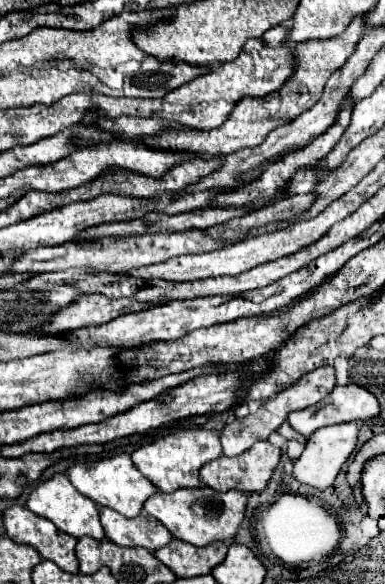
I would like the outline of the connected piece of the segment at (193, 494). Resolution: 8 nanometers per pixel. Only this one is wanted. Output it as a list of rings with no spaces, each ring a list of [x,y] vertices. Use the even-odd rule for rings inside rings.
[[[199,487],[199,489],[177,489],[175,493],[155,493],[151,495],[145,505],[143,505],[143,511],[151,517],[155,517],[157,521],[161,521],[175,539],[181,539],[181,541],[187,541],[187,543],[193,543],[193,545],[209,545],[213,541],[231,541],[233,535],[237,533],[241,521],[243,521],[243,515],[245,515],[245,505],[247,505],[247,497],[241,493],[241,491],[225,491],[225,493],[219,493],[219,491],[213,491],[209,487]],[[197,497],[207,497],[209,501],[215,501],[219,507],[221,507],[221,513],[219,515],[213,515],[211,519],[199,519],[193,515],[191,511],[191,503],[197,499]]]

